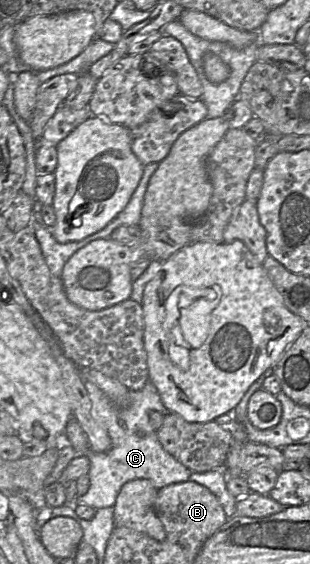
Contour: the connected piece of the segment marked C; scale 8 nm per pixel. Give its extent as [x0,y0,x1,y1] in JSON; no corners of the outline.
[68,379,191,510]

